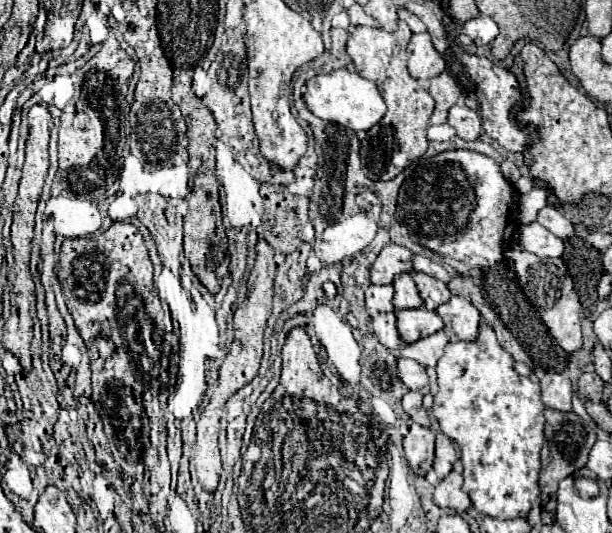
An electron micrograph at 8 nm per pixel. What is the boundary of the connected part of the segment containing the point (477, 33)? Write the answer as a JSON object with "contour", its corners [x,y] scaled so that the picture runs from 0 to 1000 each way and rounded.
{"contour":[[[779,30],[779,34],[763,38],[763,41],[753,49],[753,60],[760,60],[763,68],[770,68],[779,86],[802,83],[806,71],[815,64],[812,45],[809,45],[799,30]]]}

